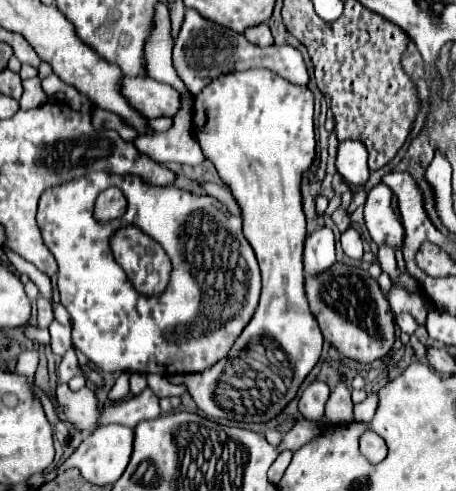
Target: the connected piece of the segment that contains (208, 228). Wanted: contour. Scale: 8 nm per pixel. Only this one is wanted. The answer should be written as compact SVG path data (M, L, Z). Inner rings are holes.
M96 171L78 181L68 181L64 185L56 185L46 189L40 197L38 205L38 227L42 231L44 243L52 249L58 261L58 291L60 303L68 309L72 317L72 343L78 351L82 351L98 369L106 373L200 373L220 359L224 359L244 327L250 323L260 297L260 269L254 257L254 251L246 237L242 235L242 221L236 215L222 211L216 205L216 199L210 195L196 195L174 185L170 187L154 187L138 179L136 175L116 175ZM108 185L118 187L128 199L126 213L110 223L98 223L92 215L94 201L100 191L108 189ZM124 225L136 225L146 235L162 245L172 261L170 285L162 295L146 297L138 293L124 269L116 263L110 237Z

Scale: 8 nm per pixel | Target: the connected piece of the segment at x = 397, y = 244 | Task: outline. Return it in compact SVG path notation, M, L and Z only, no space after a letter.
M384 183L374 185L368 191L368 201L364 205L364 219L370 237L378 247L390 245L394 251L398 251L404 245L404 227L390 209L390 201L392 201L390 187Z

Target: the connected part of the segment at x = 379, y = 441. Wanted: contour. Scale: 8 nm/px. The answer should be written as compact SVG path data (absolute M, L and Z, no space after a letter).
M371 430L361 436L359 448L362 455L374 464L382 461L388 453L385 441Z

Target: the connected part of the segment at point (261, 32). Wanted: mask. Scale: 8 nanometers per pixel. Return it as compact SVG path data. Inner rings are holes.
M258 25L258 27L250 27L246 31L246 39L252 43L252 45L260 45L260 47L268 47L274 43L274 37L268 29L268 25Z

